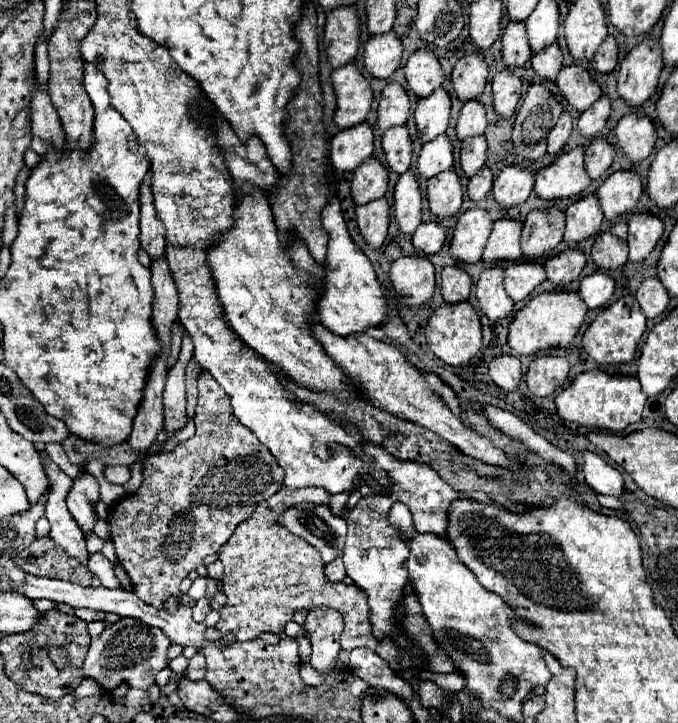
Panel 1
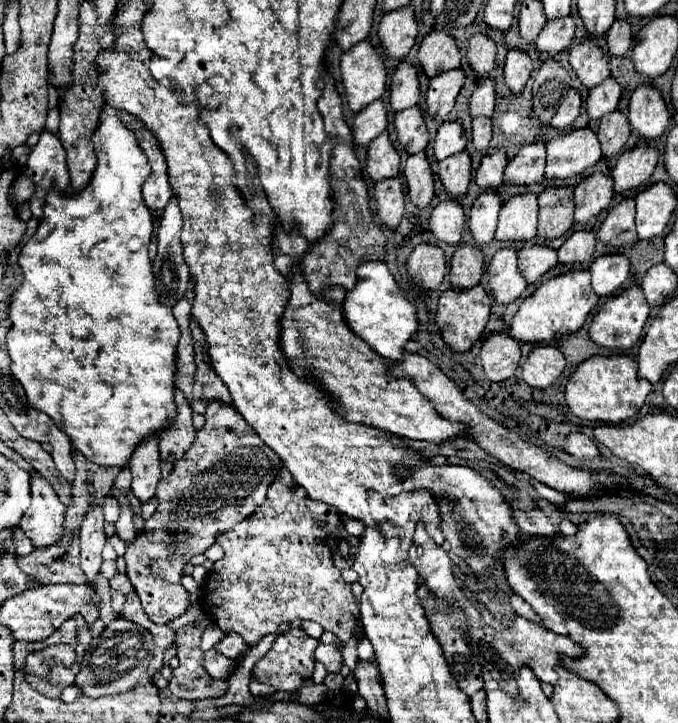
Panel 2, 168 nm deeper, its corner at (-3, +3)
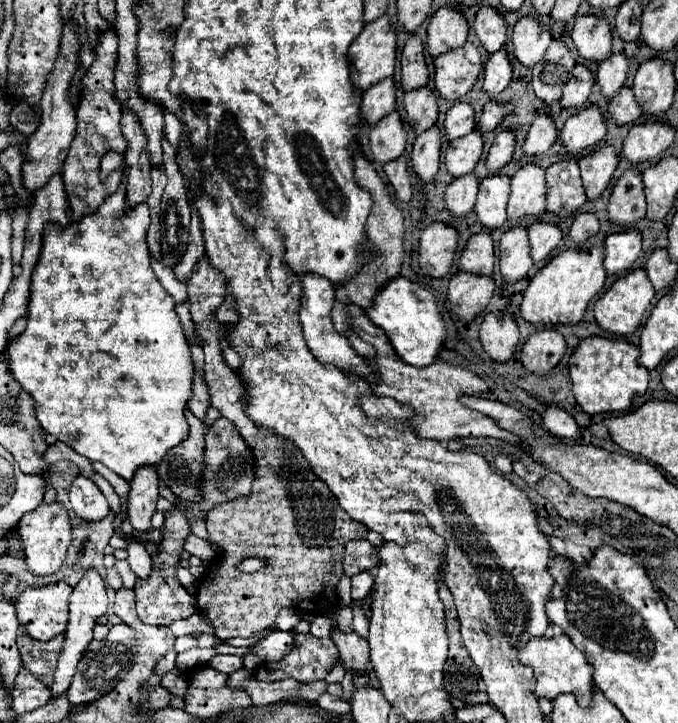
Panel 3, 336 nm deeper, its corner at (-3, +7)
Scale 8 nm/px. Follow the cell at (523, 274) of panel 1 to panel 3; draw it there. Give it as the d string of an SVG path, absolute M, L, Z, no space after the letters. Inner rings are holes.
M534 223L528 229L528 239L530 239L530 257L532 257L532 261L542 263L544 259L548 259L548 255L562 241L562 231L556 225Z

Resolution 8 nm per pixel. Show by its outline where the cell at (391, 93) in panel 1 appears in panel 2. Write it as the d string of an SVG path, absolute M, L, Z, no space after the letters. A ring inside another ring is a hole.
M402 61L394 75L390 85L390 105L398 113L402 109L414 107L420 99L420 81L418 71L410 61Z

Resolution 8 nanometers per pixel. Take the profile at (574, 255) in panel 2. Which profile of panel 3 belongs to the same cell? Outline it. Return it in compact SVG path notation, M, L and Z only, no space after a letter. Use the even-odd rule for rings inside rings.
M582 213L574 219L574 223L568 231L568 237L574 243L586 243L588 239L592 239L598 233L598 229L600 229L598 217L594 213Z

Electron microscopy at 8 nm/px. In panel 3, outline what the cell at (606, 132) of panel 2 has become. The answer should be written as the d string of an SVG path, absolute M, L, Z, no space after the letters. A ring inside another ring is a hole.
M624 87L612 101L608 107L608 115L616 125L634 125L640 117L638 111L638 103L634 99L634 93L630 87Z

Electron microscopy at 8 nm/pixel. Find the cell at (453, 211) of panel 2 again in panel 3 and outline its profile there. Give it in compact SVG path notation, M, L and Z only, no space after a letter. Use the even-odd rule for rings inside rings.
M474 173L464 175L462 179L454 179L446 187L446 195L444 195L446 211L450 215L456 215L456 217L464 217L466 213L470 213L474 209L474 203L476 203L478 183L480 181L474 177Z

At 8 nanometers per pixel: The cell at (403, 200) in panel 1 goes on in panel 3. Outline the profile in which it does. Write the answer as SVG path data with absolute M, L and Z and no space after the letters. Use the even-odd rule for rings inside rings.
M430 127L422 135L416 137L412 157L410 157L412 169L418 175L420 183L430 183L434 175L438 173L440 165L440 135L438 127Z

